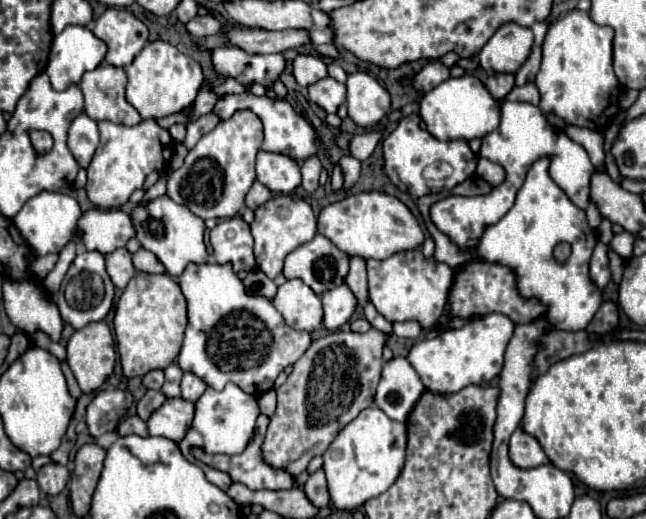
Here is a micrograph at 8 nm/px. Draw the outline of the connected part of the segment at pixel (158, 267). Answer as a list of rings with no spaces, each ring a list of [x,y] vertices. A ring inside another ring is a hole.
[[[138,249],[132,257],[134,257],[134,267],[142,273],[166,273],[158,257],[154,253],[148,253],[146,249]]]

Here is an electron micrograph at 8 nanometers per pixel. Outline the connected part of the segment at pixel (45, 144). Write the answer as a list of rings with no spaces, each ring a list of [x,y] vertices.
[[[32,131],[32,133],[30,133],[30,139],[32,139],[32,147],[34,147],[34,151],[36,151],[38,155],[48,153],[48,151],[52,149],[52,145],[54,145],[52,135],[46,133],[46,131]]]

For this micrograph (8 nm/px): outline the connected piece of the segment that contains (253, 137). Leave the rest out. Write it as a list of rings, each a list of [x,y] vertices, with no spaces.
[[[252,111],[234,113],[228,121],[206,133],[194,149],[190,149],[184,165],[170,173],[168,195],[186,205],[194,215],[206,219],[226,219],[242,211],[246,193],[256,181],[256,153],[260,151],[264,139],[264,125]]]

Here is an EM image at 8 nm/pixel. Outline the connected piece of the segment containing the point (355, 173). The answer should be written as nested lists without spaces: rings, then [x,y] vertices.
[[[343,156],[338,163],[344,175],[343,190],[348,191],[360,177],[361,162],[352,156]]]

